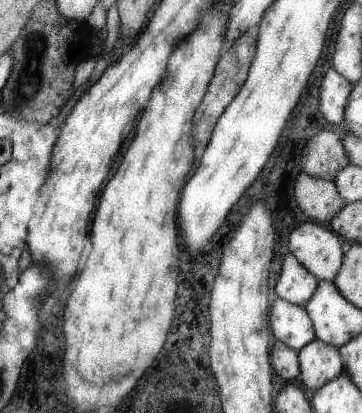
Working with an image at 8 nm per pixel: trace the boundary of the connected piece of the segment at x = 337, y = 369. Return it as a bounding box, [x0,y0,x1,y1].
[299,338,345,392]

